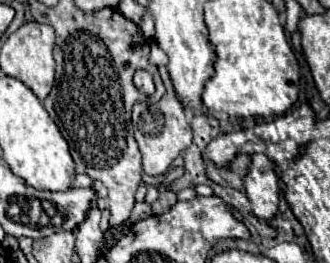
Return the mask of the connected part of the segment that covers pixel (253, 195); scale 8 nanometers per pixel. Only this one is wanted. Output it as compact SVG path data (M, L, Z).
M254 153L242 181L252 213L260 219L270 219L278 211L278 175L272 161L266 155Z

